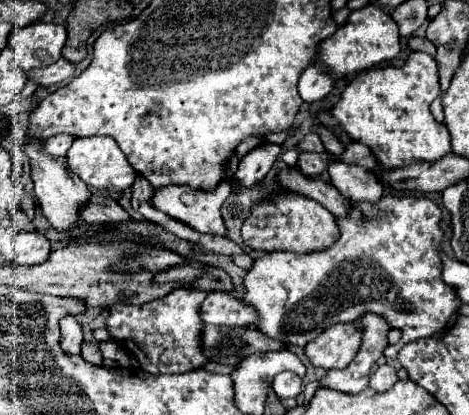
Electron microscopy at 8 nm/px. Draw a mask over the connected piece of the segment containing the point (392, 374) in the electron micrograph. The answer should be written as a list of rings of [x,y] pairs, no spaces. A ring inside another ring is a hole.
[[[382,365],[382,367],[378,367],[374,373],[370,373],[370,389],[374,389],[376,393],[384,393],[384,391],[388,391],[394,383],[396,383],[398,379],[396,379],[396,369],[392,367],[392,365]]]

